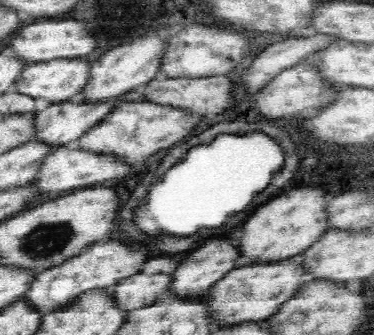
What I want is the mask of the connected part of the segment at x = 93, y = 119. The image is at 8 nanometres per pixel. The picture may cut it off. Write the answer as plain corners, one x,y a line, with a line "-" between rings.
79,100
51,104
43,111
38,111
32,117
33,142
39,142
50,148
70,147
98,121
107,115
118,103
111,107
81,106

